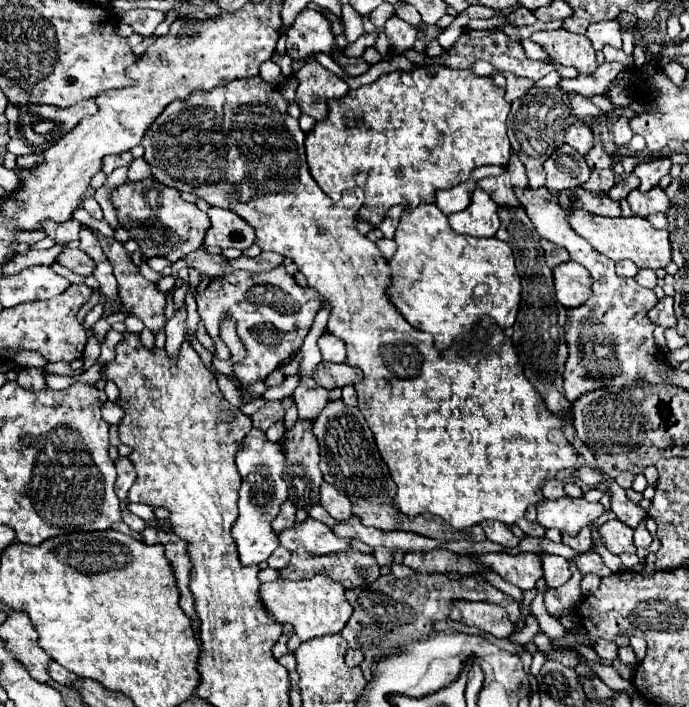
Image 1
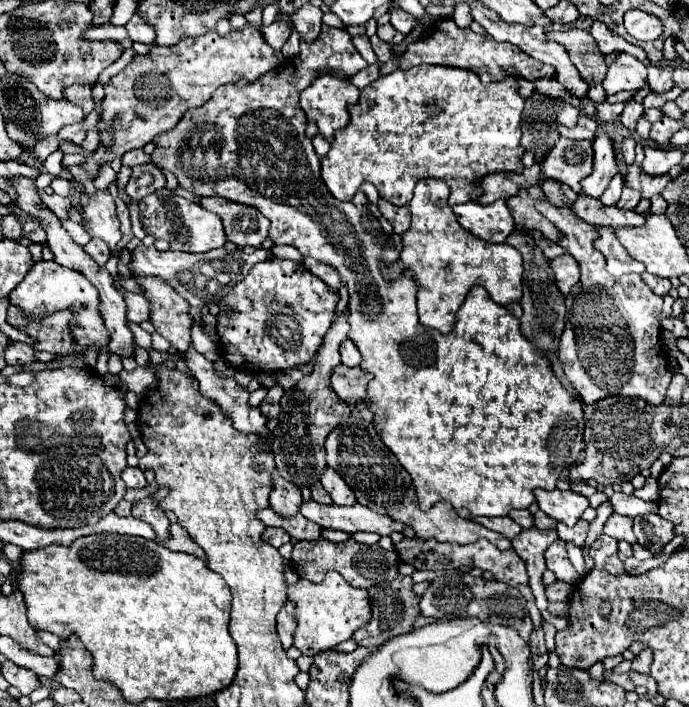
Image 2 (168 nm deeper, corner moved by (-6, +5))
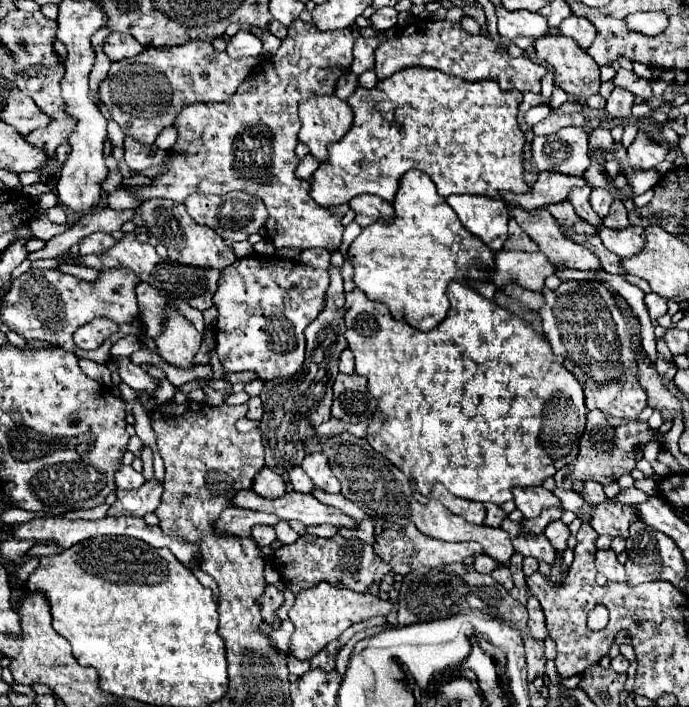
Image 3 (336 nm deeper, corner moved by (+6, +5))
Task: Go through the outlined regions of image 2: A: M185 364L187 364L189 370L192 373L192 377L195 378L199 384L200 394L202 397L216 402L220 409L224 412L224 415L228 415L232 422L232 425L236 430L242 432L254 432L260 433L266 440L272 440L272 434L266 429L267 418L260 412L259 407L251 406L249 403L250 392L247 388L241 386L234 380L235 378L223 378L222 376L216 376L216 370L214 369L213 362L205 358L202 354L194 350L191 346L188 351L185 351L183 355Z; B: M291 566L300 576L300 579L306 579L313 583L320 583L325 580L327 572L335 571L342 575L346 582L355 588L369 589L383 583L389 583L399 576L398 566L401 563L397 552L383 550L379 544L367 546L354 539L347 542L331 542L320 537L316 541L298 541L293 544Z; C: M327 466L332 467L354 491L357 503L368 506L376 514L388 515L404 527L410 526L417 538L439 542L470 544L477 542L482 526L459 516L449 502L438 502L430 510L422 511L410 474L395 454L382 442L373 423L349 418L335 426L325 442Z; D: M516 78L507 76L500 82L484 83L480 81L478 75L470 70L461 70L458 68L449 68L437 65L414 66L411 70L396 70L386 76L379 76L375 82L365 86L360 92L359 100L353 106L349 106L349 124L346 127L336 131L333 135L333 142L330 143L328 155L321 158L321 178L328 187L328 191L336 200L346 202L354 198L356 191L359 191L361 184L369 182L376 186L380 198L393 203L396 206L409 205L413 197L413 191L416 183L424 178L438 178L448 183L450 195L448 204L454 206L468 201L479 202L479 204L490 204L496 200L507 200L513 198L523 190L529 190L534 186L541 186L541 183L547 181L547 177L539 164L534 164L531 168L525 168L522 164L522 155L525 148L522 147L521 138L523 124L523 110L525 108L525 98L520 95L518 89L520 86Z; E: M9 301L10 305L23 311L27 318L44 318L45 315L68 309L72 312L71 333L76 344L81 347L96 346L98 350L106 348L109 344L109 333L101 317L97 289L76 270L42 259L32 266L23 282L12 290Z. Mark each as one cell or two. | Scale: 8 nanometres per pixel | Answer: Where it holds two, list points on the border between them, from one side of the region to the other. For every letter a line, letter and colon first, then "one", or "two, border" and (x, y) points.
A: one
B: one
C: one
D: two, border (525, 168), (521, 172), (490, 173), (480, 182), (483, 191), (474, 200)
E: one

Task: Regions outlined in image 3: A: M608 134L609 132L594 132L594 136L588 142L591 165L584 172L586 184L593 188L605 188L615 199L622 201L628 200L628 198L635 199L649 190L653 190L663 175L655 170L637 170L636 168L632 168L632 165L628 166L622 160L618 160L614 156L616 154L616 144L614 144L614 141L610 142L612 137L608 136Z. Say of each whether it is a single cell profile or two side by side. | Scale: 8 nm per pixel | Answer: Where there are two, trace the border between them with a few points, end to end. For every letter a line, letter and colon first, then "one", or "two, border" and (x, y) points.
A: one

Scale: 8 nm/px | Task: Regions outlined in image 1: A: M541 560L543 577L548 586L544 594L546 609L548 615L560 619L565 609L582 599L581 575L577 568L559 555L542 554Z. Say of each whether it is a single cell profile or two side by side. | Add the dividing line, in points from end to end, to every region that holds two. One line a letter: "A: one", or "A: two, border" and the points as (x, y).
A: two, border (572, 567), (572, 575), (566, 582), (559, 586), (548, 588)

